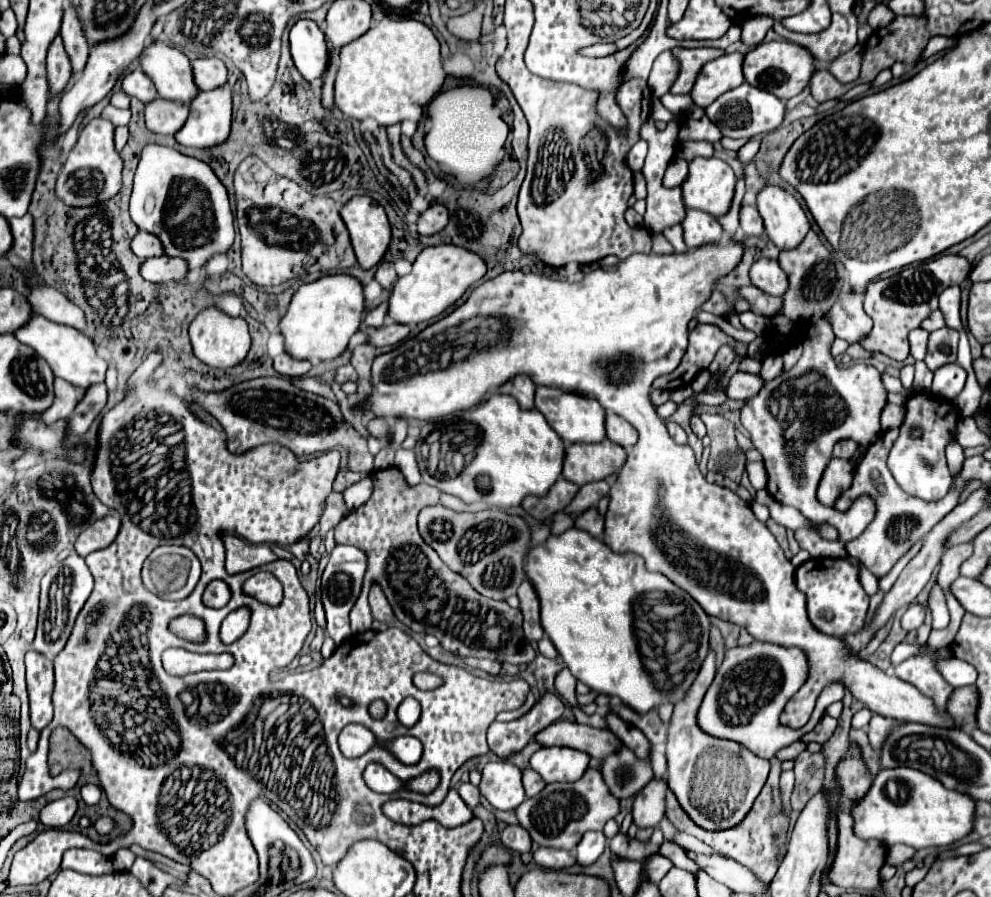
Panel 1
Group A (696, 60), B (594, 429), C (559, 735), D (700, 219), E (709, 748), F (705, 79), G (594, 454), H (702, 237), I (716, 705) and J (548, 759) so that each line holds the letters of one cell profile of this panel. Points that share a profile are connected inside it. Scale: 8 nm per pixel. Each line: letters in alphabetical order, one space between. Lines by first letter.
A
B
C
D H
E
F
G
I
J

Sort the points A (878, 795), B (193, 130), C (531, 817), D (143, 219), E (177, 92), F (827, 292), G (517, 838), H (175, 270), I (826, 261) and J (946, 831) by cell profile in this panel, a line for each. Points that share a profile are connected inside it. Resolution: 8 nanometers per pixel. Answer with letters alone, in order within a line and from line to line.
A J
B
C
D
E
F I
G
H

